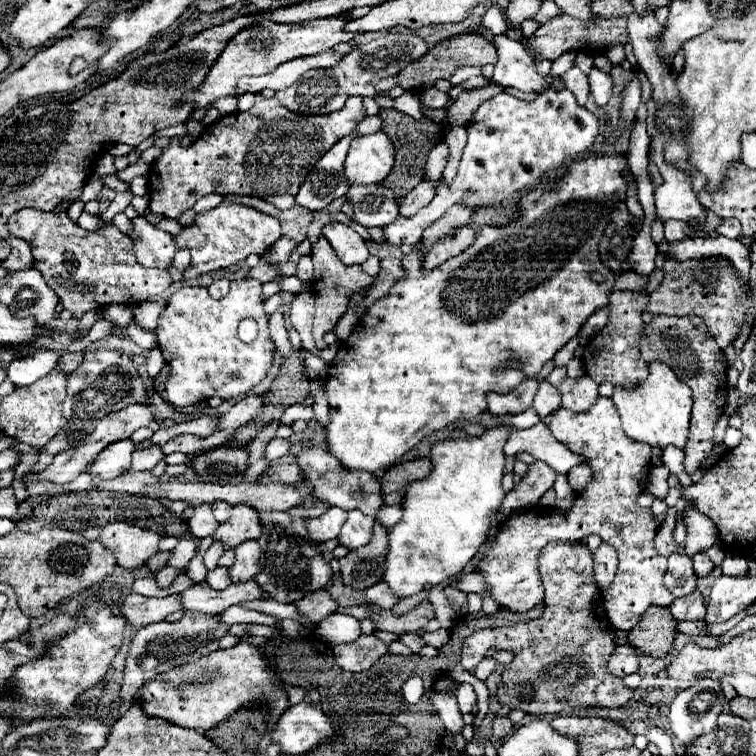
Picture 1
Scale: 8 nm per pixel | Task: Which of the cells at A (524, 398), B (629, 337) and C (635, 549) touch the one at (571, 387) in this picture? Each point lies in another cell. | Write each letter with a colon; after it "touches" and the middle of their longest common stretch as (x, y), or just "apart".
A: apart
B: touches (592, 379)
C: touches (579, 411)

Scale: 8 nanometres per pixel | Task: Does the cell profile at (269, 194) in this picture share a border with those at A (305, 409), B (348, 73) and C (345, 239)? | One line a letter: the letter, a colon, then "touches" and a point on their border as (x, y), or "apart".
A: apart
B: touches (314, 114)
C: apart

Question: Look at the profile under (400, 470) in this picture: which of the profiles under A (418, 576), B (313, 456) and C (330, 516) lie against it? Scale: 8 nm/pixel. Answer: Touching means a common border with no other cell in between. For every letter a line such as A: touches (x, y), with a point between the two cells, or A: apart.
A: touches (417, 479)
B: touches (380, 490)
C: apart

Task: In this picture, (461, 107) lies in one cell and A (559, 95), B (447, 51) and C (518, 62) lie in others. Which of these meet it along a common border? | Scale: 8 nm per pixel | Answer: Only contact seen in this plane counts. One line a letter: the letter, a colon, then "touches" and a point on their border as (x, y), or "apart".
A: touches (481, 103)
B: apart
C: touches (498, 84)

